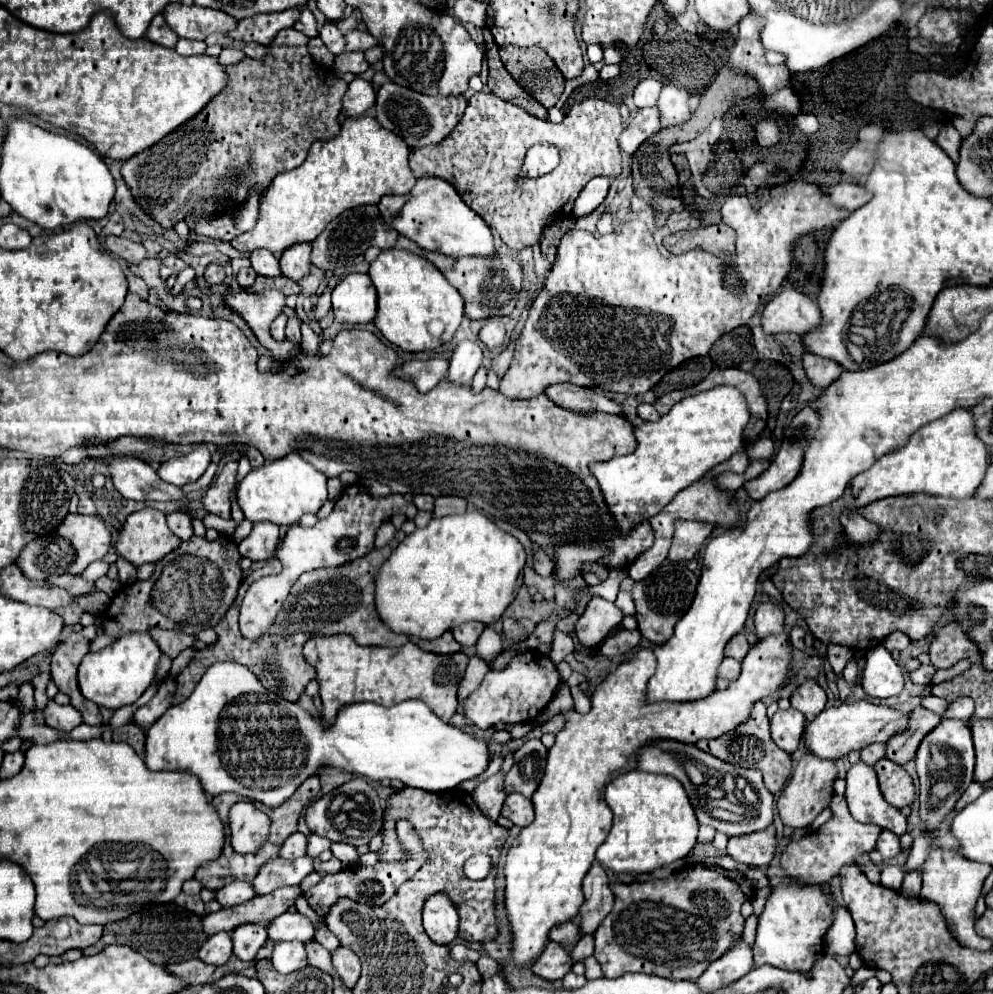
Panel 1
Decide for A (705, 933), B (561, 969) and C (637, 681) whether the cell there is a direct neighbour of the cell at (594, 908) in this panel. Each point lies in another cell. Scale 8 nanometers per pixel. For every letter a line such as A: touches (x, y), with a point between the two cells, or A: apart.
A: touches (611, 909)
B: apart
C: touches (582, 888)

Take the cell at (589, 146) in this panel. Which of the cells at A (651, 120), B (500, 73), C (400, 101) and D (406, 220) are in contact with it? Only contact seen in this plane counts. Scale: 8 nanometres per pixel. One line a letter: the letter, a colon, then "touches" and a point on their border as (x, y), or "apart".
A: touches (618, 138)
B: touches (517, 106)
C: touches (448, 134)
D: touches (463, 201)

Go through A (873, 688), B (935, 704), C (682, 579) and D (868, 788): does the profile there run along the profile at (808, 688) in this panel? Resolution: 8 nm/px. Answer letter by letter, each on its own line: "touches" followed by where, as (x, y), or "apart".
A: apart
B: apart
C: apart
D: apart

